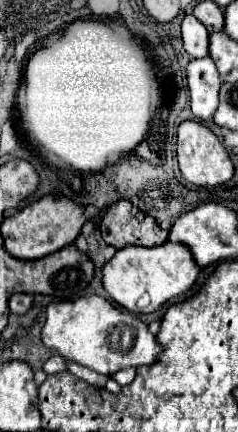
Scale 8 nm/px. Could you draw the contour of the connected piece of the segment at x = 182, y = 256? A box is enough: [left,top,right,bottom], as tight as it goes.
[102,241,198,313]

